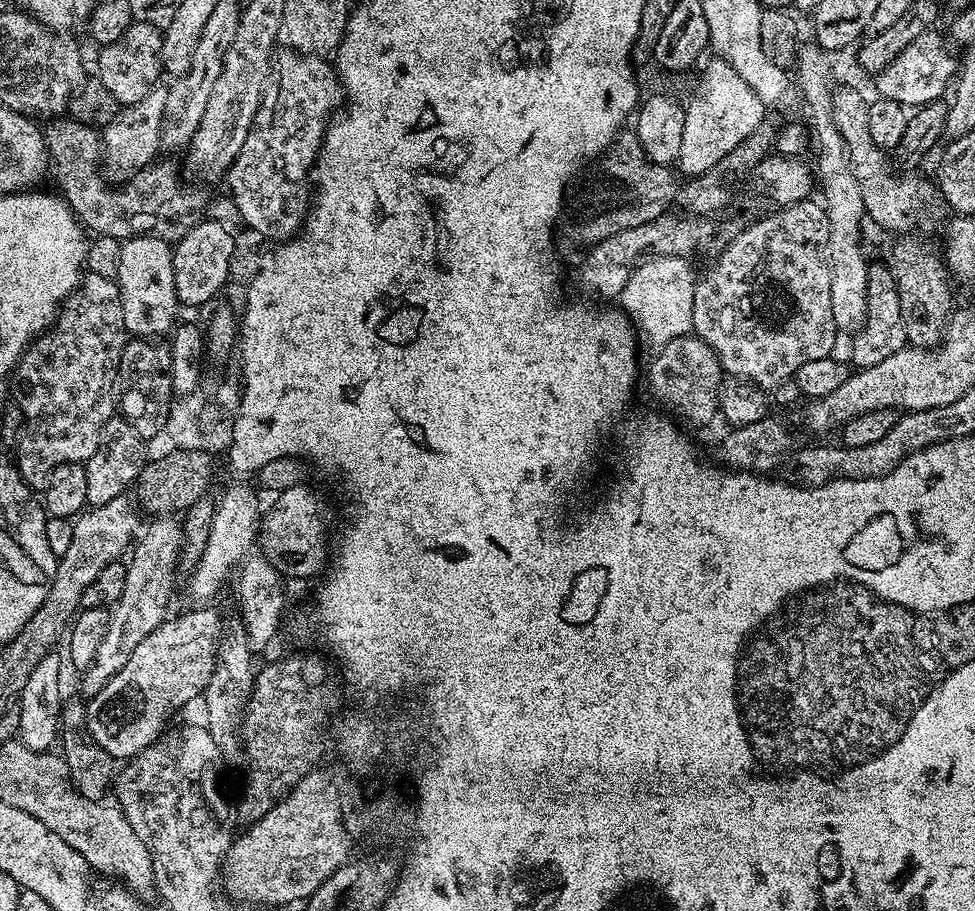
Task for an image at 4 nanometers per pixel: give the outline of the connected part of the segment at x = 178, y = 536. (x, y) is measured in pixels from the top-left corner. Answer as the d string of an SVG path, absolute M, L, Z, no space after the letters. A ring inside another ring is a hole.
M161 515L153 519L148 529L145 527L139 533L126 563L126 587L122 589L122 598L113 604L106 626L106 638L102 638L102 646L98 646L98 654L94 654L94 662L83 669L80 680L79 695L91 698L126 666L130 654L141 644L158 626L163 624L169 615L168 603L172 600L172 587L176 584L176 572L180 563L180 548L185 540L182 524L179 519L171 515Z

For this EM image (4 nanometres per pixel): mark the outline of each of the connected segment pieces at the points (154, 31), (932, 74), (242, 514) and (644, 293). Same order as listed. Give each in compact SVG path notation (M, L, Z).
M133 21L132 25L122 34L122 38L110 44L103 45L99 51L100 54L96 60L95 75L97 79L104 84L121 107L133 105L140 102L142 98L150 92L159 83L159 76L163 73L163 64L161 62L162 38L163 33L149 23Z
M925 30L886 66L886 70L875 73L876 80L875 95L881 100L898 102L905 106L919 106L929 104L931 100L939 100L945 94L944 87L953 83L958 72L958 56L951 52L946 45L940 41L940 36L931 30Z
M232 488L228 493L221 495L216 502L216 513L213 522L210 523L210 536L207 539L206 550L203 551L201 560L190 572L192 581L188 584L188 592L196 599L196 602L212 602L212 599L220 592L220 587L228 580L228 575L253 551L254 541L258 536L258 521L262 516L262 508L256 505L256 496L248 488Z
M661 256L643 261L632 269L630 282L618 297L623 311L630 317L637 329L644 331L644 336L655 346L663 346L679 336L692 332L694 318L694 290L698 272L692 269L693 261L688 258Z

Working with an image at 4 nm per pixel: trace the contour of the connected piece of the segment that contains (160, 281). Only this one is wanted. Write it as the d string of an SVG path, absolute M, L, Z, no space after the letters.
M132 236L120 245L116 283L120 286L124 331L132 338L167 337L177 323L173 245L156 236Z

